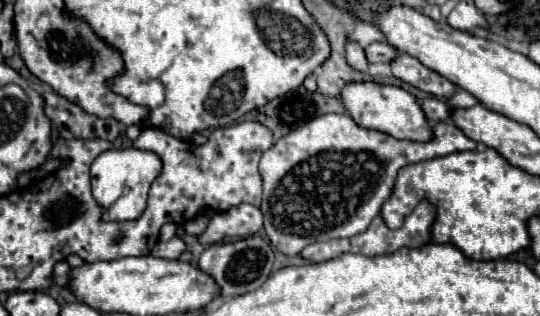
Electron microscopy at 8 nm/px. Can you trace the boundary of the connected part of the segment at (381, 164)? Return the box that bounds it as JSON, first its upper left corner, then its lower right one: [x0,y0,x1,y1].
[259,115,475,257]

